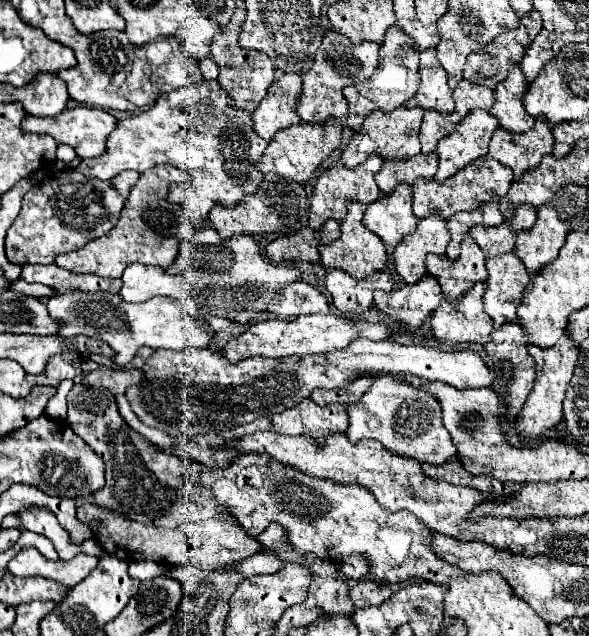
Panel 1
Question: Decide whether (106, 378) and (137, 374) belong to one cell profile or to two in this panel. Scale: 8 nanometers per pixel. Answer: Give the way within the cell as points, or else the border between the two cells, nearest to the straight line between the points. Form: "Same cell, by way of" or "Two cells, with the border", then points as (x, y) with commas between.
Same cell, by way of (122, 384)

